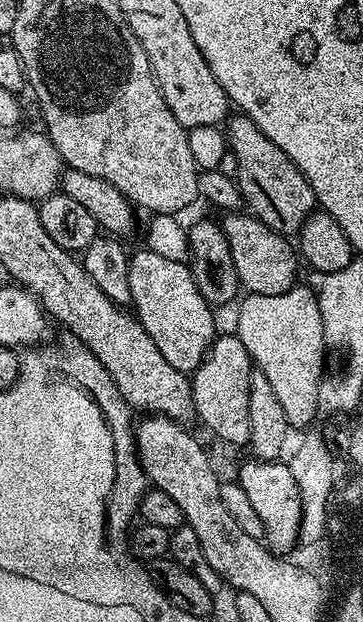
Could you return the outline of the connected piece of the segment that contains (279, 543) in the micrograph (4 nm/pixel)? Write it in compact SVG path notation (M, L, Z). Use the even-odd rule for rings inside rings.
M248 460L249 462L245 462L241 466L241 471L238 472L238 474L235 474L236 481L240 482L241 487L243 488L243 492L247 492L247 497L251 499L251 505L255 507L255 513L258 514L259 520L263 520L263 528L265 529L265 536L264 536L264 543L266 546L269 547L270 550L273 551L275 554L279 554L282 556L288 555L290 552L289 549L292 548L294 545L295 547L298 545L298 538L300 536L300 518L301 518L301 500L299 496L299 487L297 484L295 484L295 479L292 476L292 472L294 470L294 467L292 465L287 464L287 466L284 466L284 461L278 460L275 462L262 462L260 460Z

